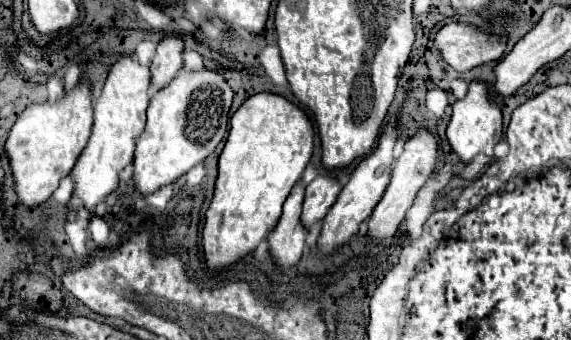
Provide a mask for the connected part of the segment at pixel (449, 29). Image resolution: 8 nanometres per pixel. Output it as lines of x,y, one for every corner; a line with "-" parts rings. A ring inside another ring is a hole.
448,22
436,32
434,48
456,72
468,72
478,64
498,60
504,54
506,38
488,36
476,26

